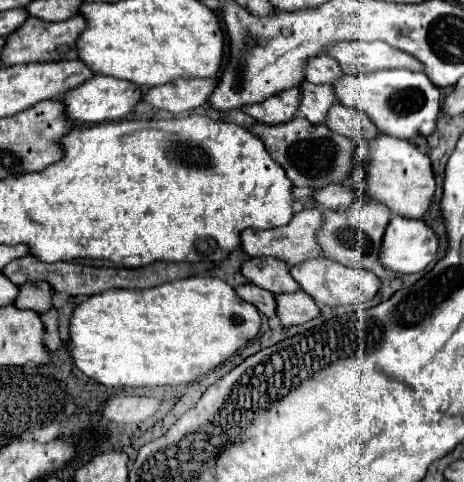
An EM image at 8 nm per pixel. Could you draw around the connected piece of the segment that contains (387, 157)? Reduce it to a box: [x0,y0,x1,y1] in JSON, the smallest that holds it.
[352,135,436,219]

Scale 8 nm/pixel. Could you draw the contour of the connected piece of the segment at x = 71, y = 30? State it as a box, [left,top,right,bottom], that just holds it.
[4,15,88,65]

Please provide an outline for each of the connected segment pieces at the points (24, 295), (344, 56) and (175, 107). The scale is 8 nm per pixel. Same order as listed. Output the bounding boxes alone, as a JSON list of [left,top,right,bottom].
[[16,283,54,313],[328,43,424,73],[144,79,216,115]]

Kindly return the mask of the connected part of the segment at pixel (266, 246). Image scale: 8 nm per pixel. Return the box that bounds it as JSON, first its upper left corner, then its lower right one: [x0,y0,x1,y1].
[242,209,324,265]

